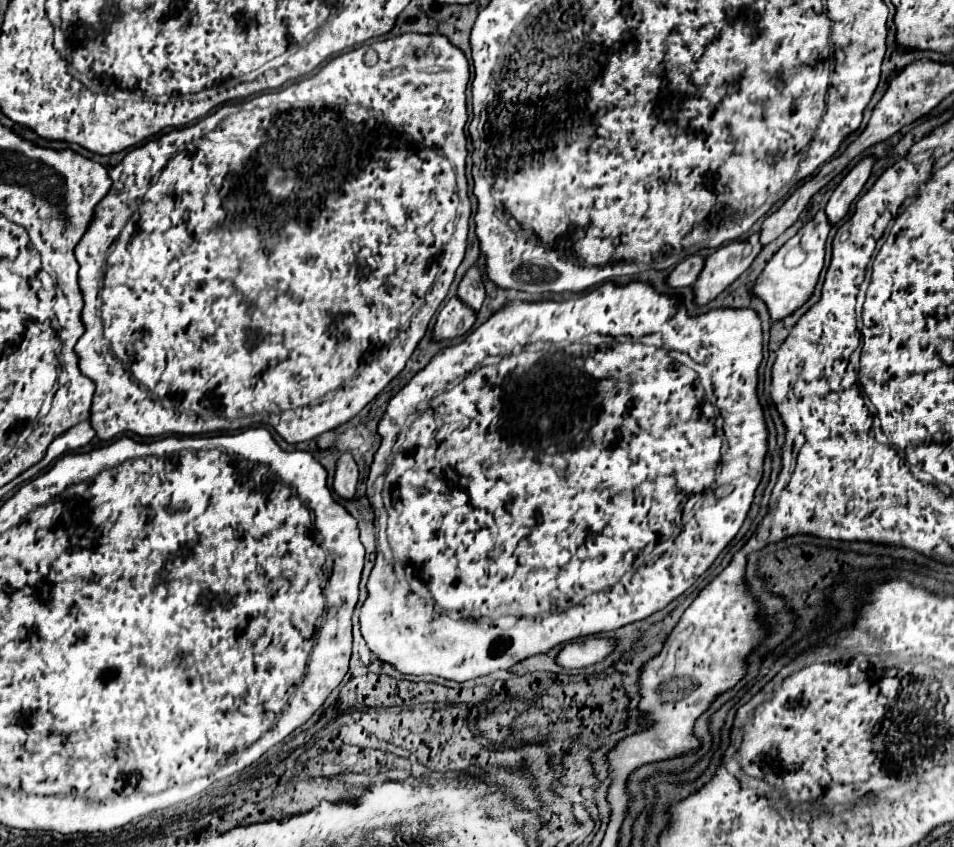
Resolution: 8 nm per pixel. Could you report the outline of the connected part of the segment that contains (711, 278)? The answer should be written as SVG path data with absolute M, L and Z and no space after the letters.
M759 233L749 235L745 241L733 241L719 247L705 261L699 279L693 285L699 305L715 299L727 285L731 285L759 255L763 245L759 243Z

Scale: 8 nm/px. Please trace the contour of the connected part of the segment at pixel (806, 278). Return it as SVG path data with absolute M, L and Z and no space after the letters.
M817 211L817 215L797 231L797 235L793 235L775 255L773 259L767 263L767 267L763 269L763 273L759 275L753 293L757 297L761 297L771 313L771 319L783 319L787 315L791 315L795 309L799 309L809 295L815 289L817 277L823 269L823 255L825 255L825 239L829 235L829 219L825 215L825 211Z

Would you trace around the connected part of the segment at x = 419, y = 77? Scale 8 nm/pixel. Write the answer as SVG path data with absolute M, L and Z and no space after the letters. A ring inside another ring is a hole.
M403 33L399 37L375 41L371 45L361 45L353 51L341 53L323 65L315 75L305 77L298 84L295 82L281 90L262 93L243 102L225 104L193 125L175 129L157 139L149 139L141 147L129 151L123 161L109 171L113 181L111 191L103 197L105 201L95 207L95 219L91 219L91 227L87 227L83 239L74 249L81 267L78 277L85 301L83 311L99 311L99 321L103 321L103 339L107 339L107 347L111 347L111 351L103 351L103 339L83 337L75 345L81 373L97 387L89 417L96 437L101 441L109 441L125 431L141 437L201 435L239 431L263 423L273 427L287 443L309 441L351 421L395 375L399 375L417 343L423 339L437 307L445 299L467 247L471 215L465 177L467 81L467 57L445 35ZM371 49L377 51L375 59L363 59ZM351 143L363 143L363 151L355 153L353 147L357 145ZM113 243L115 249L109 255L109 247ZM249 417L257 417L257 421L235 421Z

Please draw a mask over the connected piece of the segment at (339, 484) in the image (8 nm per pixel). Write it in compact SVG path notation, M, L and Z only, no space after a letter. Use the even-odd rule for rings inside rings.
M343 453L335 467L335 477L333 477L335 493L343 499L353 499L357 491L357 479L359 479L359 471L357 471L357 463L353 461L353 455Z

